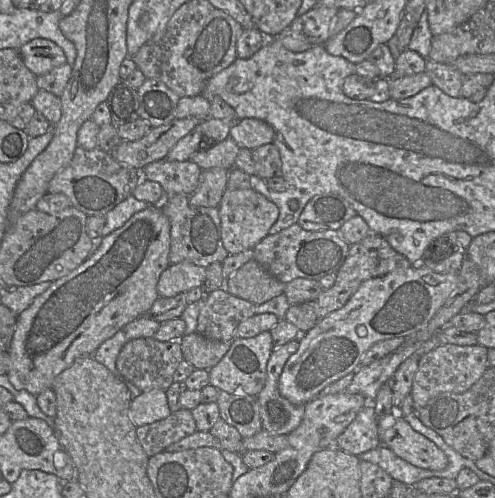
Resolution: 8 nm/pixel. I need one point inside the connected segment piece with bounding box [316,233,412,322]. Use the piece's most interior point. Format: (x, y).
(372, 257)

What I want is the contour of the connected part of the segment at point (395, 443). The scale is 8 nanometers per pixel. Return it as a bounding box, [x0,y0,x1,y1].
[377,415,448,471]

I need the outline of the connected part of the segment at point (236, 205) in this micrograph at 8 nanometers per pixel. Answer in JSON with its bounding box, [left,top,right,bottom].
[218,188,279,255]

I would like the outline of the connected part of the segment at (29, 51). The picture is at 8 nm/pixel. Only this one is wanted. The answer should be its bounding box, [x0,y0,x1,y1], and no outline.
[18,39,66,77]

